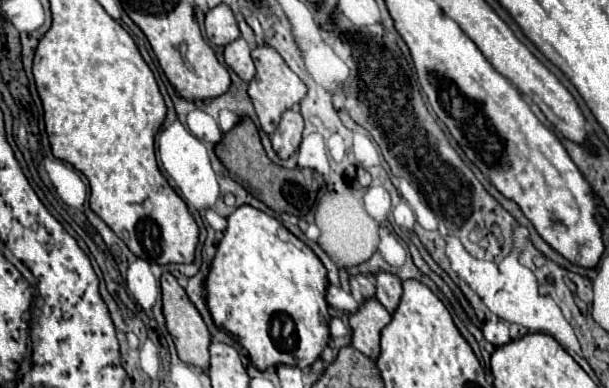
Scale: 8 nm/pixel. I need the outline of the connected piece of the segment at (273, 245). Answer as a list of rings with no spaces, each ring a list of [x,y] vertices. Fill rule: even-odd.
[[[241,205],[227,217],[227,229],[211,261],[211,269],[205,279],[205,289],[207,307],[215,325],[231,333],[247,349],[249,359],[257,369],[277,365],[299,365],[303,369],[311,365],[327,345],[327,321],[331,317],[329,305],[325,301],[327,271],[323,263],[275,217],[269,217],[251,205]]]

